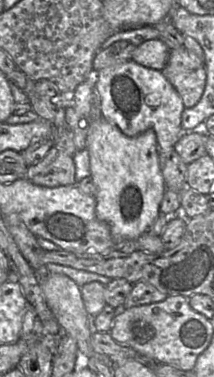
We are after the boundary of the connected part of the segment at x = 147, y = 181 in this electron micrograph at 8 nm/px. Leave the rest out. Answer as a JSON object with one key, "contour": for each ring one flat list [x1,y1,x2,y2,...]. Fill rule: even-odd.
{"contour":[[103,117,88,122,86,148,90,177,96,187,95,215,108,224,115,241,134,240,145,233,159,213,166,186,159,167,153,129,129,137]]}

